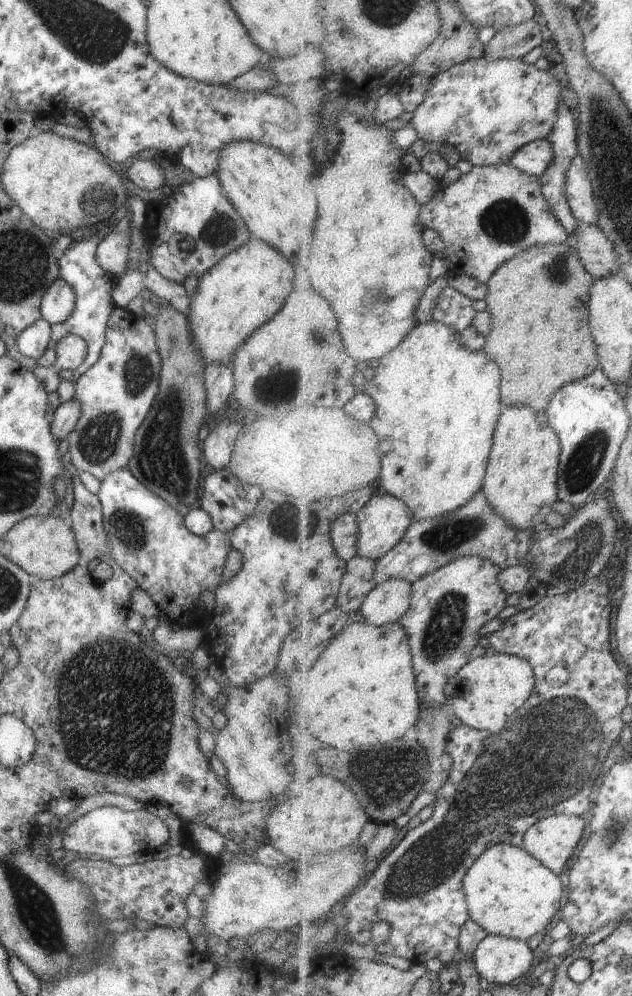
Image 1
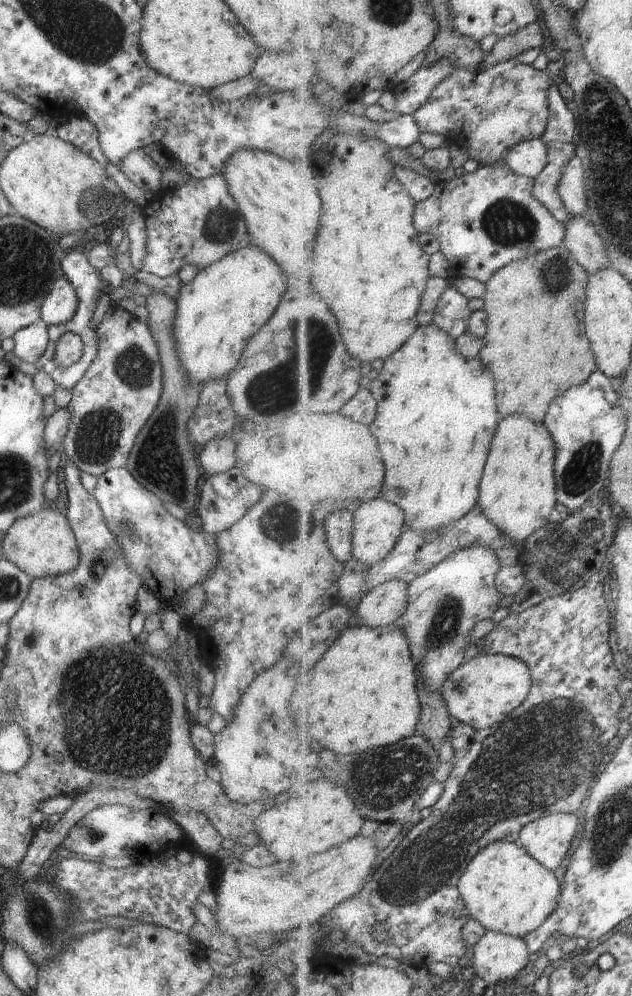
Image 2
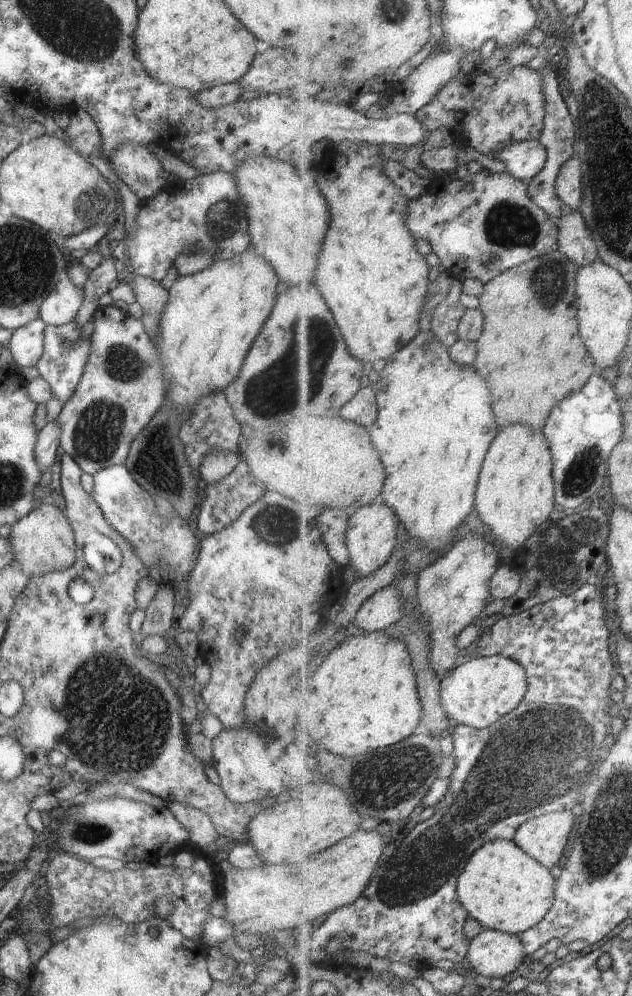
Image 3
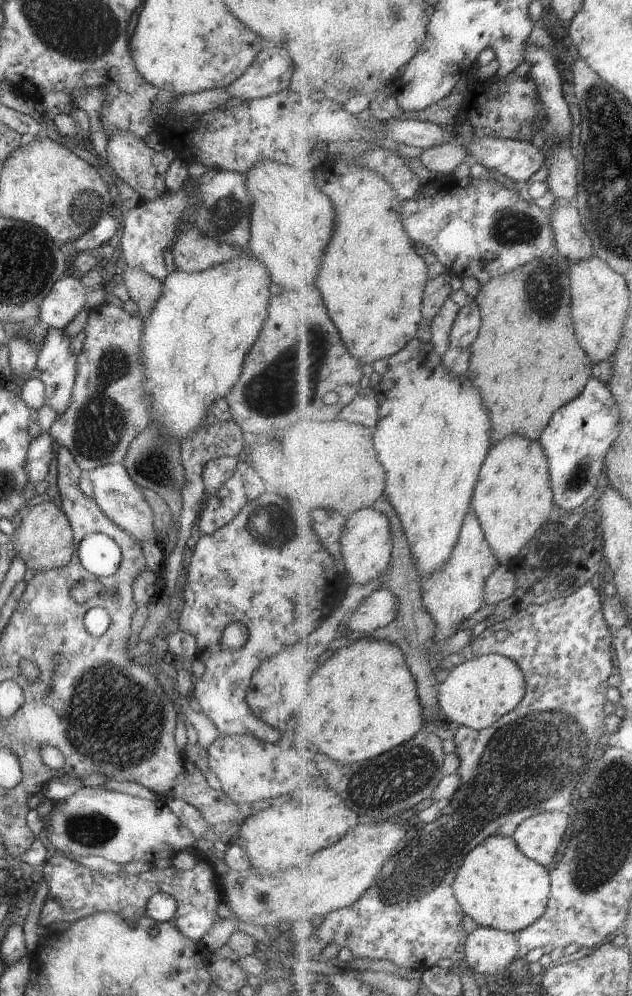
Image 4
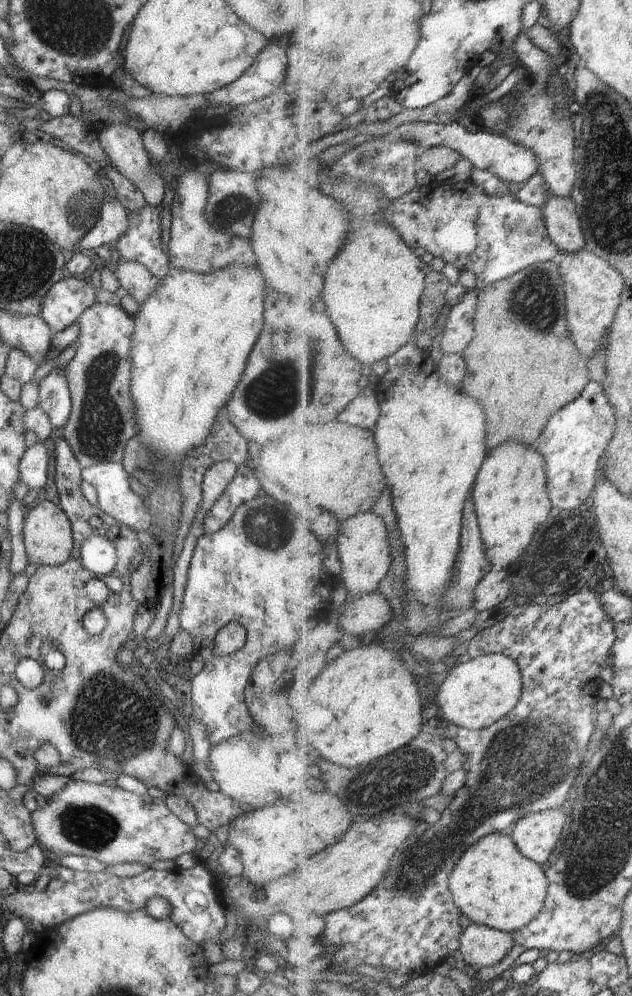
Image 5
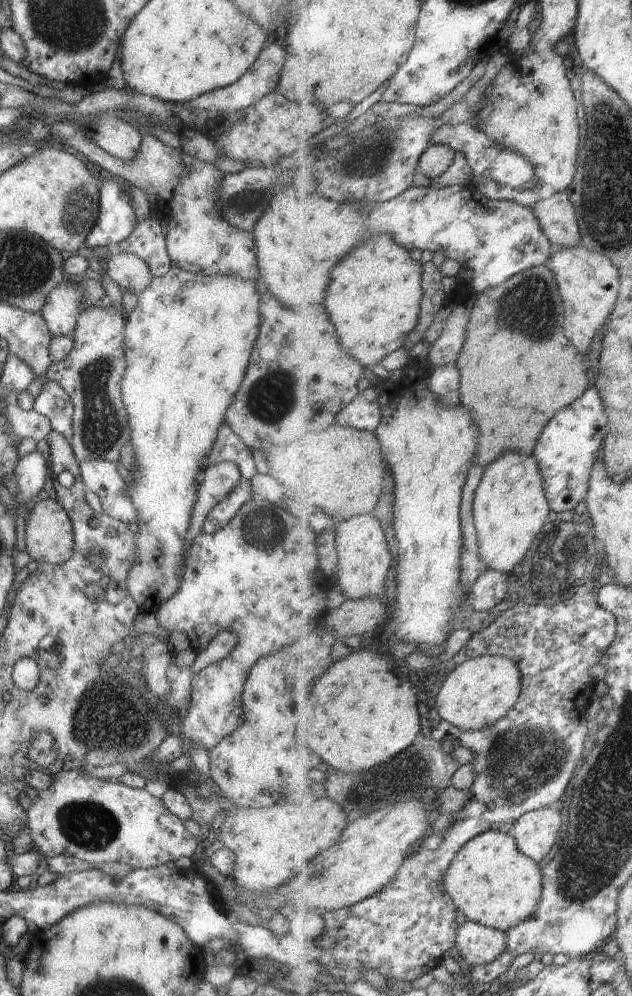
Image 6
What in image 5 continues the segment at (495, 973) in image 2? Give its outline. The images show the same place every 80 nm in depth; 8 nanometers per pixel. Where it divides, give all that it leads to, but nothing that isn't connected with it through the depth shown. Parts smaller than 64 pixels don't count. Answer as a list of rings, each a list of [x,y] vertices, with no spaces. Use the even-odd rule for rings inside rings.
[[[471,923],[461,935],[460,955],[478,970],[499,964],[516,946],[511,933]]]

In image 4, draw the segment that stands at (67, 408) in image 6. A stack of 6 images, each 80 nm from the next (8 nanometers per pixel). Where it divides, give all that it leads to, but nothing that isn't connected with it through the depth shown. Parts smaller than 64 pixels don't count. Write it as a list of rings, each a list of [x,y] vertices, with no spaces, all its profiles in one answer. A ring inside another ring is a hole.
[[[51,327],[47,328],[38,352],[38,357],[36,358],[36,368],[41,370],[39,377],[44,386],[44,404],[53,409],[57,415],[60,415],[68,407],[68,402],[72,393],[72,386],[76,375],[76,355],[71,351],[71,349],[69,349],[68,336],[62,331],[62,329]]]

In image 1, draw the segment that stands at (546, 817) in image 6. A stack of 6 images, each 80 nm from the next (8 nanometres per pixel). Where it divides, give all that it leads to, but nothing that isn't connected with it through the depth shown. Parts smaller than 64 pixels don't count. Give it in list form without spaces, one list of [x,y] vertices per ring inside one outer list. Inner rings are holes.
[[[569,815],[544,818],[525,833],[523,848],[554,873],[561,874],[588,828],[587,821]]]

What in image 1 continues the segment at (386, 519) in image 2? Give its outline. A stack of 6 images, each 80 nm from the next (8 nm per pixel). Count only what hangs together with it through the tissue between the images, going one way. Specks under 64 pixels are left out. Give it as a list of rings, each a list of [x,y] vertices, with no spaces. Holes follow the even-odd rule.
[[[387,493],[382,496],[373,495],[367,506],[360,510],[357,516],[360,526],[358,554],[375,560],[383,558],[403,540],[404,534],[414,520],[410,508],[396,496]]]

